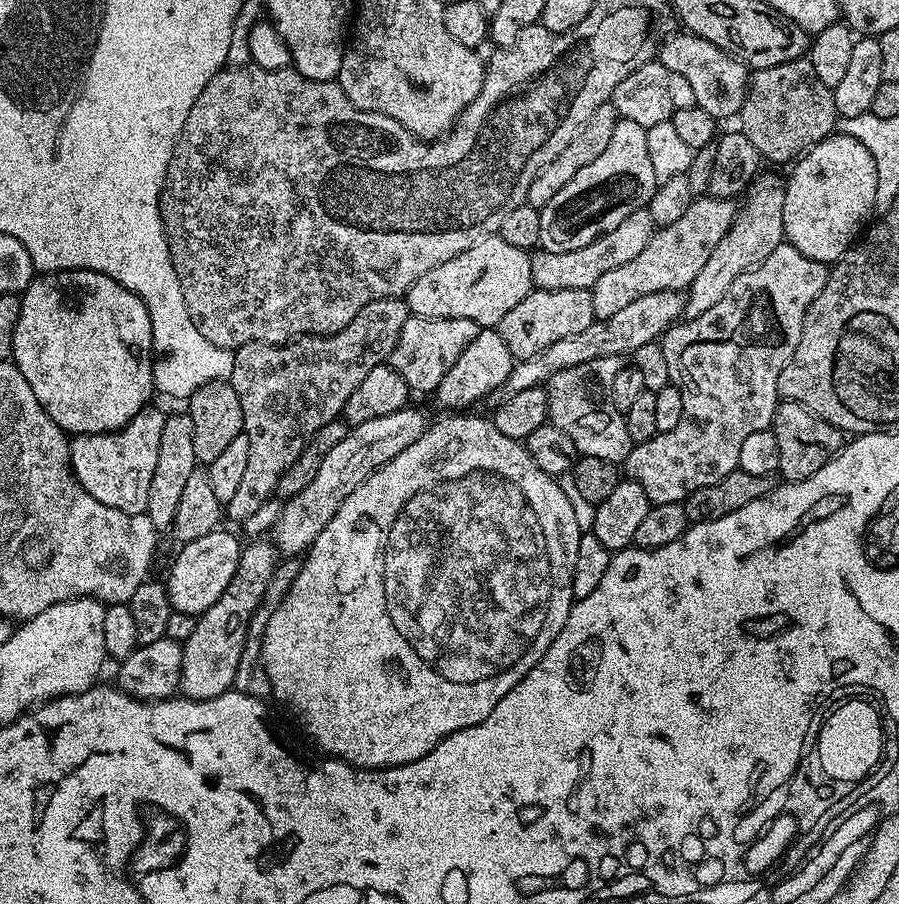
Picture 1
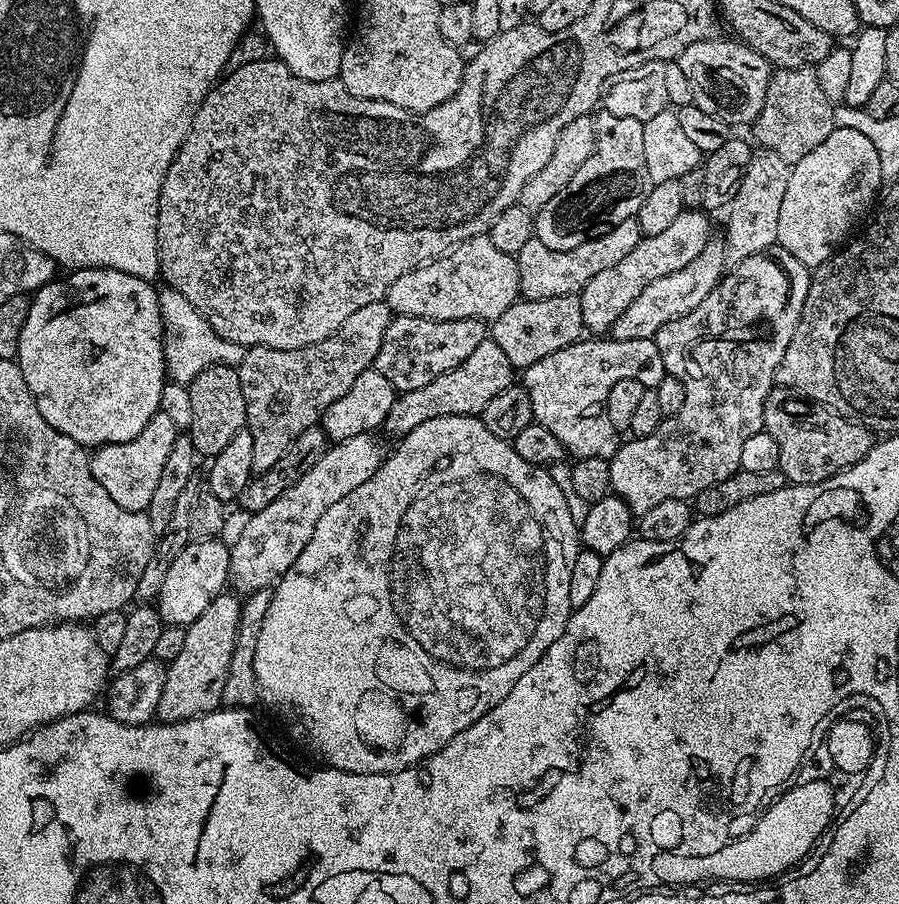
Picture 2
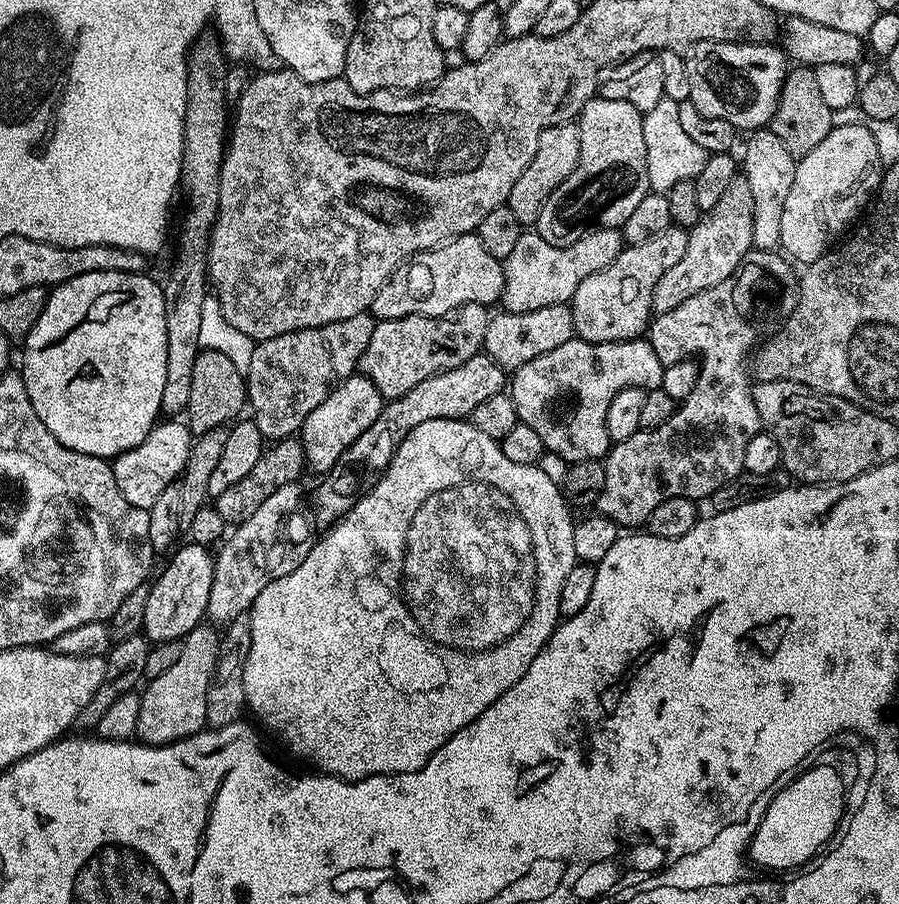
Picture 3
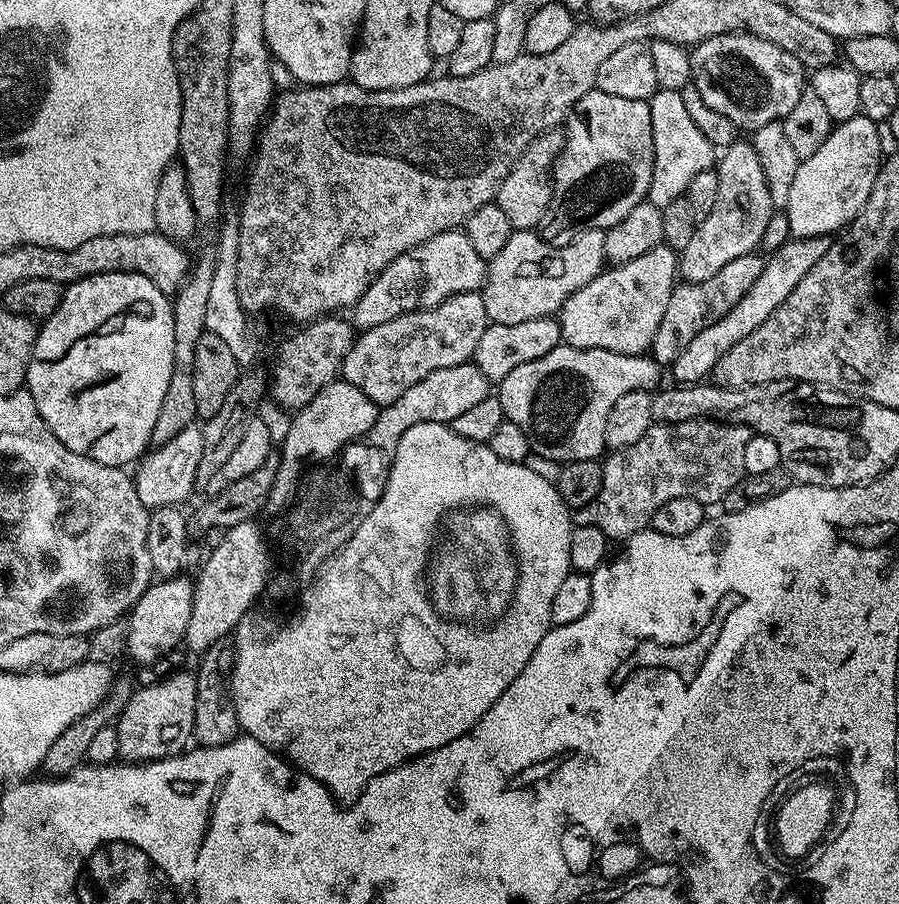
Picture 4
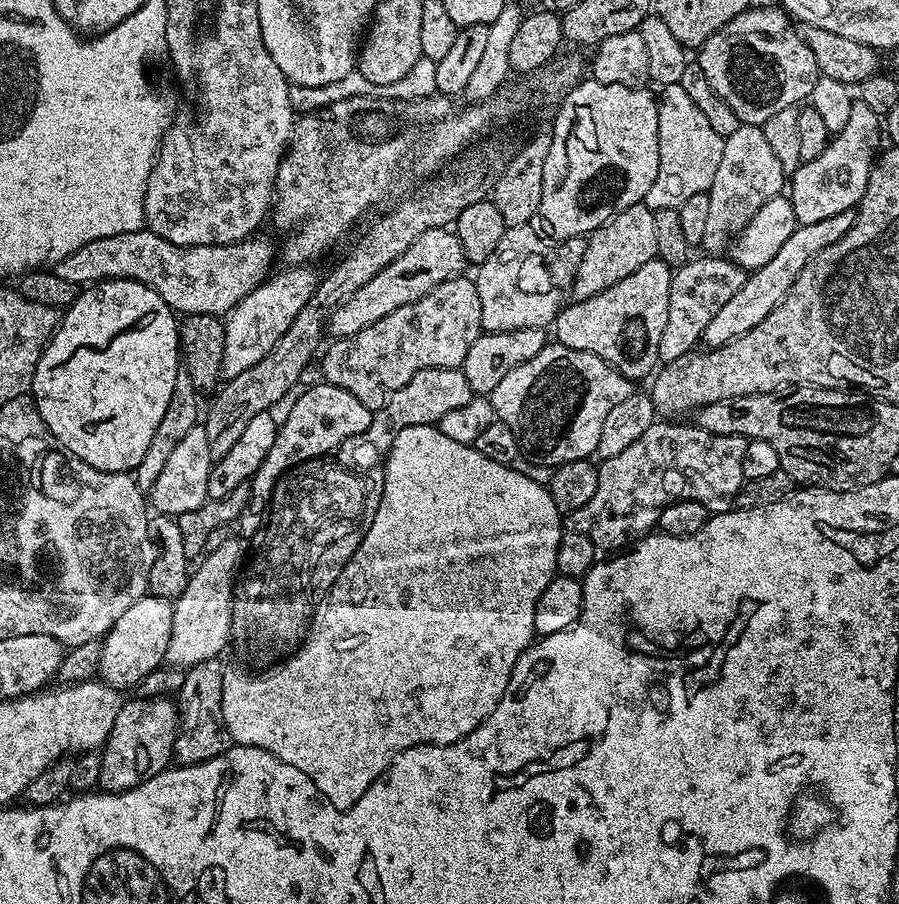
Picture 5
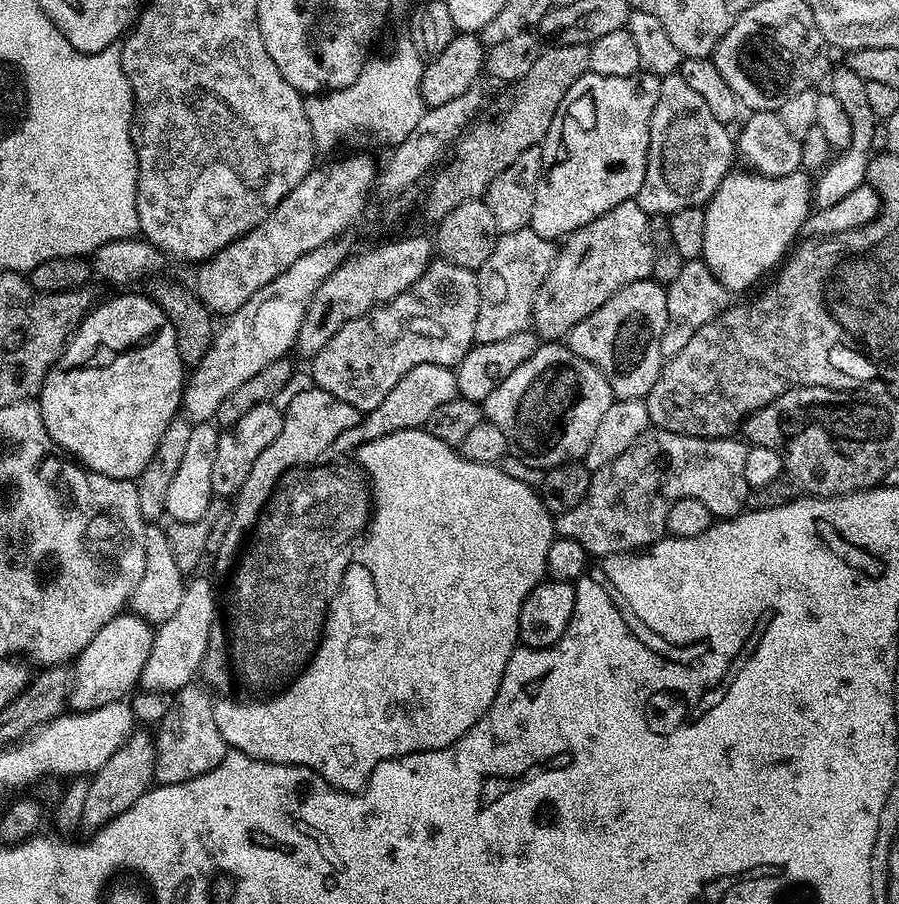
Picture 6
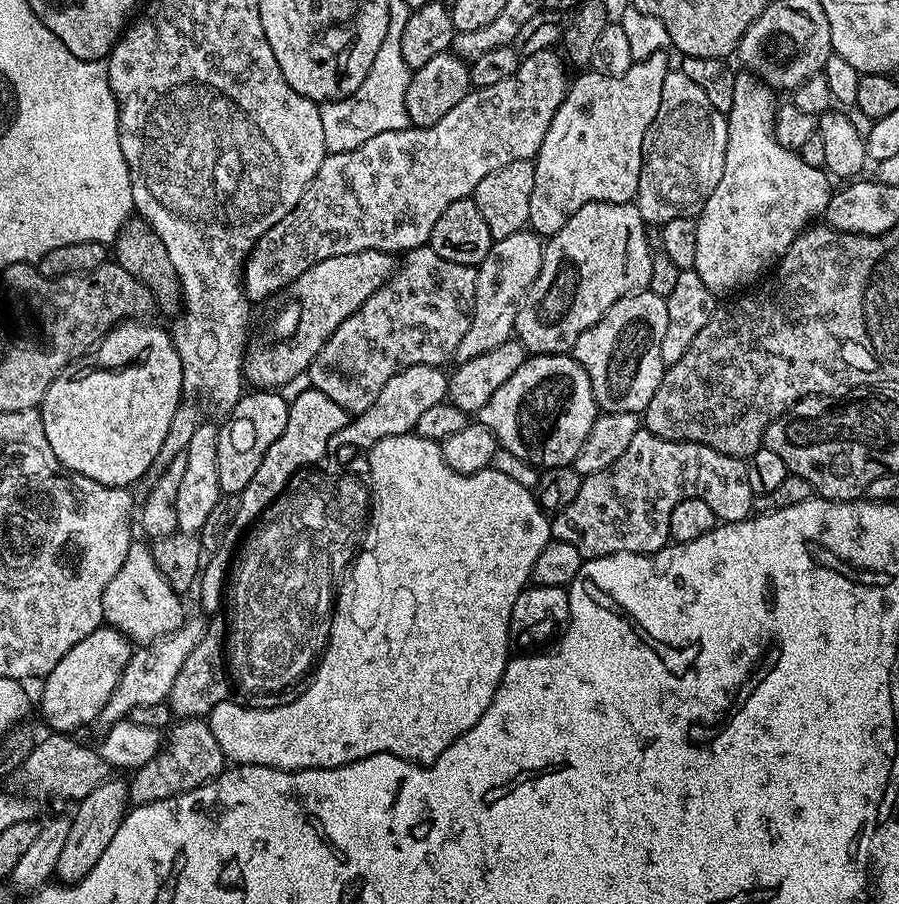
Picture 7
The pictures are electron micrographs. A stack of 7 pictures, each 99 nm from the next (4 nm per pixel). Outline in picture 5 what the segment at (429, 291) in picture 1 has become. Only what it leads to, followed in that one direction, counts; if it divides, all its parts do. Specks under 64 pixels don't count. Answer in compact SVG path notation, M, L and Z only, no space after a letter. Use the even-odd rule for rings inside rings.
M451 227L426 230L410 247L390 266L386 266L370 282L354 294L343 304L337 306L328 316L326 332L332 338L347 338L357 336L366 326L378 322L378 318L386 318L386 314L394 314L402 306L410 302L418 302L434 286L438 286L443 280L449 280L451 276L459 276L465 271L466 261L462 244L458 242L455 231Z

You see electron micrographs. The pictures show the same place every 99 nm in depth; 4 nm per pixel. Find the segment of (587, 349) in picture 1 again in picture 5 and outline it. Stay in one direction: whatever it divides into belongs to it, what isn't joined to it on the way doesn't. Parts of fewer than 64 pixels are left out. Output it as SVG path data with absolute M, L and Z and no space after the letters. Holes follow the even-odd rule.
M741 124L734 134L724 137L724 149L722 150L722 162L718 162L718 170L714 174L714 182L708 187L707 194L710 198L710 214L706 221L706 235L701 247L710 254L718 254L731 243L732 237L740 232L750 218L769 200L781 195L786 188L786 173L782 162L774 155L774 149L770 142L766 142L766 134L763 127L758 124Z

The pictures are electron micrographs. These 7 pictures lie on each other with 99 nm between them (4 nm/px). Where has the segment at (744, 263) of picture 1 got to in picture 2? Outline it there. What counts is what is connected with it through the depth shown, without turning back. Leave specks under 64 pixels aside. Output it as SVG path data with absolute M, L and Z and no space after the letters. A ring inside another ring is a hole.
M760 150L753 155L752 161L746 166L746 174L742 178L738 194L726 209L728 229L722 234L722 240L726 245L729 261L739 262L767 253L777 243L778 214L790 174L790 165L778 158L778 154Z

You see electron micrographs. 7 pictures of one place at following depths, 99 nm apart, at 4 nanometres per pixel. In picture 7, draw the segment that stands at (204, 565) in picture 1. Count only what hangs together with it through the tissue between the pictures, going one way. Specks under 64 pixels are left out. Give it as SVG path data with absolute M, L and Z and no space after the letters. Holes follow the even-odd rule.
M101 626L95 628L78 646L72 647L66 655L50 670L48 676L43 677L44 689L40 692L40 712L43 723L56 734L72 734L75 728L95 721L100 715L102 706L110 702L110 694L114 694L114 686L118 686L118 678L122 678L122 670L126 670L126 662L130 662L134 645L128 637L123 636L116 628Z

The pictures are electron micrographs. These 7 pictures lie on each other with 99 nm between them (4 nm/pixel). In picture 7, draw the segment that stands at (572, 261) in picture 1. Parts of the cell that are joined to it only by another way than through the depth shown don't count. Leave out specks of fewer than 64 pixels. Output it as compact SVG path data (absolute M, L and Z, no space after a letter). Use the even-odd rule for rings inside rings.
M531 230L515 232L493 243L488 256L476 268L476 297L472 307L472 321L470 330L466 330L462 342L458 342L458 350L454 357L456 364L470 362L470 358L478 358L482 354L487 354L489 350L494 350L494 346L502 346L502 342L513 339L520 304L523 302L525 294L528 293L528 288L534 282L534 278L538 278L538 270L543 261L544 244L541 237Z

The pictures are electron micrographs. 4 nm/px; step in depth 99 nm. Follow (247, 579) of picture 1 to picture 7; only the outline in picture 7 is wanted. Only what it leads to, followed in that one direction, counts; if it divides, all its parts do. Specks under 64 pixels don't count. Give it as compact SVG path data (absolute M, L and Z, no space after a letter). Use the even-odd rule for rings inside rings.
M110 778L102 782L102 786L94 786L94 790L90 790L90 794L86 794L86 798L82 798L75 805L76 813L72 812L70 816L70 834L63 844L54 873L57 881L74 884L90 874L90 870L94 870L95 863L98 858L102 858L106 846L110 846L114 834L118 834L118 826L129 811L128 783L127 779Z

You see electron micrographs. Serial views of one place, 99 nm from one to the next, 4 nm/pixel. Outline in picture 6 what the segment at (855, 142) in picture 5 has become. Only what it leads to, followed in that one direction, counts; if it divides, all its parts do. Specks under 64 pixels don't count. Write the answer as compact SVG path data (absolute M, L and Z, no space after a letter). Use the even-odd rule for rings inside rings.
M840 66L831 73L829 93L836 97L838 102L845 107L846 114L850 117L851 142L850 146L844 148L823 170L819 173L813 187L813 199L821 207L833 205L839 199L846 197L851 191L867 181L868 162L872 156L872 144L878 136L878 121L874 110L867 101L866 83L858 74L847 66Z

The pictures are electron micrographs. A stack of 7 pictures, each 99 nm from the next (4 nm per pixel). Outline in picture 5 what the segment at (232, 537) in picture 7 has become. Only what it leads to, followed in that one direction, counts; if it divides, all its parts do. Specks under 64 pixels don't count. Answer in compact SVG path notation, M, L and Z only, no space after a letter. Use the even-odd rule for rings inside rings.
M319 382L313 388L308 388L296 401L292 404L292 409L285 414L284 420L279 421L276 429L276 437L274 438L274 446L270 446L270 454L266 454L266 458L262 458L262 466L258 466L258 470L252 475L250 487L252 490L251 503L253 505L271 501L274 494L274 486L282 478L284 472L288 472L295 466L307 460L318 460L327 457L328 452L332 452L335 448L339 449L350 438L354 438L358 434L362 434L362 430L366 430L366 426L370 426L374 415L373 409L362 406L362 402L358 402L358 398L354 398L354 394L350 394L350 390L342 390L338 386L327 382Z

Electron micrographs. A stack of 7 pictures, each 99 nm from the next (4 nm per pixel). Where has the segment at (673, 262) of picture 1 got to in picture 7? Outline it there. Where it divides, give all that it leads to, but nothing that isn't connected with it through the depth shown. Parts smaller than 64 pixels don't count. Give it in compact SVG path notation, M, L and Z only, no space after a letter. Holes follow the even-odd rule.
M650 291L618 298L590 330L582 330L570 355L584 367L601 413L643 413L664 377L662 338L666 334L666 299Z

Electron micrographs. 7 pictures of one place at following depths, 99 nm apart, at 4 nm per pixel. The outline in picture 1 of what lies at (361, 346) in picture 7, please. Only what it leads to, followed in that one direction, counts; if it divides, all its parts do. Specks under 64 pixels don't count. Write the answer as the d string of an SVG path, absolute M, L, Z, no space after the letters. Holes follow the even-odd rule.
M410 314L406 318L406 326L402 326L402 334L398 334L394 350L388 355L387 363L406 378L406 384L413 393L435 393L442 378L446 378L446 370L458 362L462 350L474 342L480 329L480 325L470 322L470 318L422 318Z

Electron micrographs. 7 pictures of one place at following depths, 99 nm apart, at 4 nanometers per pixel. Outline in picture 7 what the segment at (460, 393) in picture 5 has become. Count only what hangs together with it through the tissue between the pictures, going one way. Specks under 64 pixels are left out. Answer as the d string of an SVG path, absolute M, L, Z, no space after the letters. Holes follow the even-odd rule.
M419 364L394 374L394 378L390 378L390 382L386 382L386 386L378 390L378 398L374 398L374 402L370 402L366 410L355 413L349 419L348 424L342 426L342 430L338 430L338 434L330 438L329 449L361 448L361 450L367 450L378 442L382 442L382 438L409 435L415 429L418 417L424 411L430 410L430 406L445 403L448 395L448 376L444 371L443 367L435 364Z

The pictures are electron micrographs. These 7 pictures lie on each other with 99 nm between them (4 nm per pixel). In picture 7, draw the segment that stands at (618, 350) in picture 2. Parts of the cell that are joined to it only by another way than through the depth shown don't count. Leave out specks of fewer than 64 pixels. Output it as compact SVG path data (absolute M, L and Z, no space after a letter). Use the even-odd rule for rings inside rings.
M570 354L563 356L529 355L510 379L502 382L498 390L494 390L494 398L482 406L478 413L479 423L485 424L496 436L496 443L504 448L516 460L525 460L528 464L537 464L537 469L567 468L573 463L582 450L582 442L586 442L586 434L590 434L590 426L594 426L598 415L594 390L590 386L590 378L586 370Z

